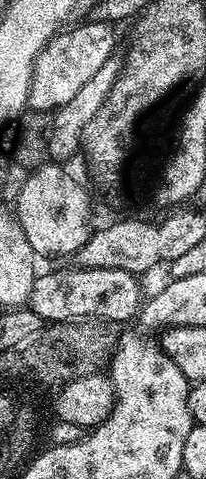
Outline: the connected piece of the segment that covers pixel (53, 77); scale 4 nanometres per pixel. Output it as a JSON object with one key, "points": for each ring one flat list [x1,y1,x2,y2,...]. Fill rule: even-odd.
{"points":[[96,18,90,20,90,24,81,22,68,30,58,32,51,43,37,56,29,91,30,109,49,112,61,108,71,101,71,98,75,97,75,94,90,82,91,78,102,69,103,64,113,56,117,48,117,36,113,33,114,25]]}

